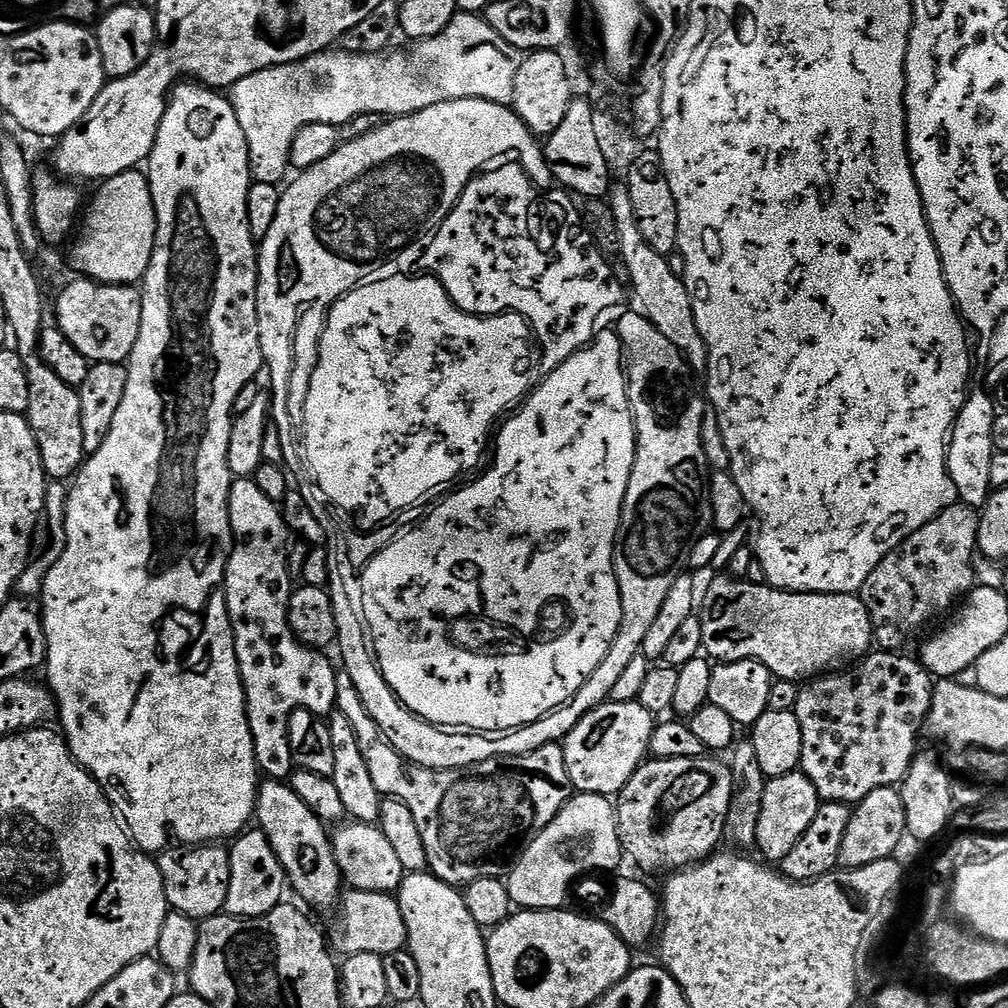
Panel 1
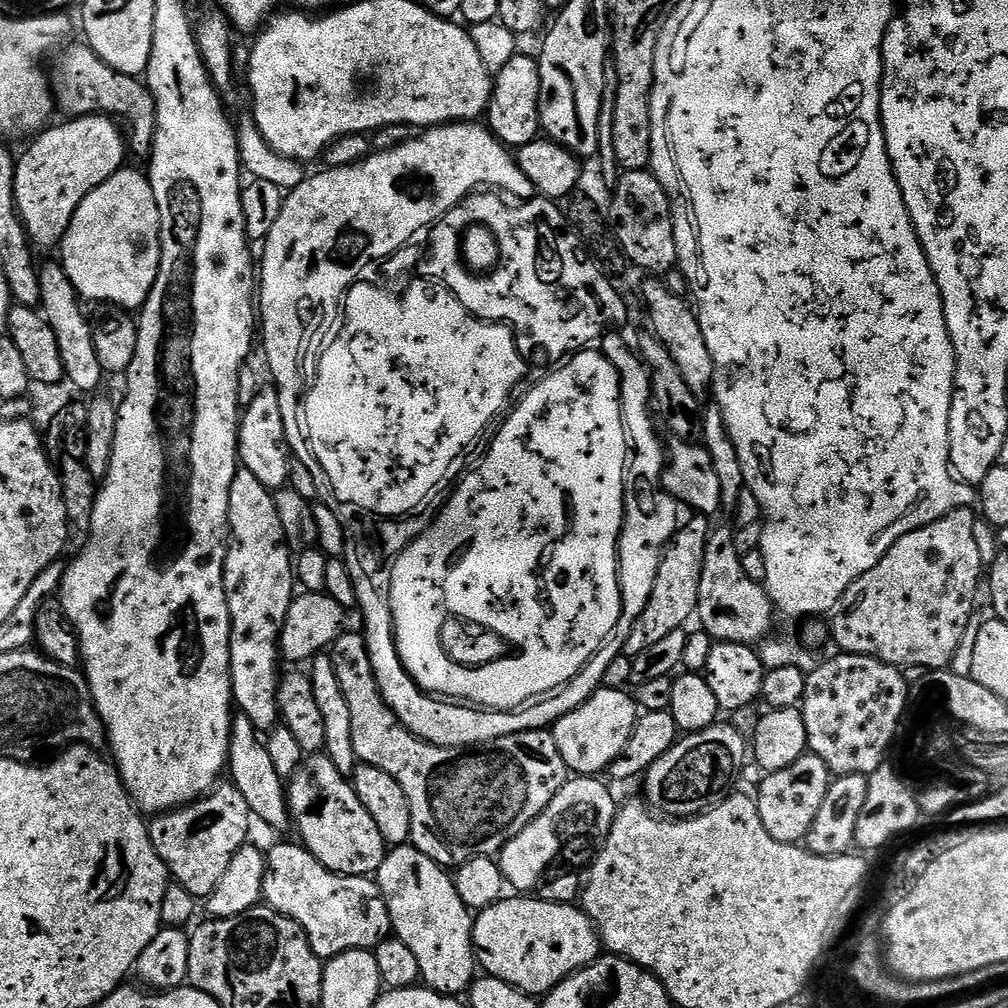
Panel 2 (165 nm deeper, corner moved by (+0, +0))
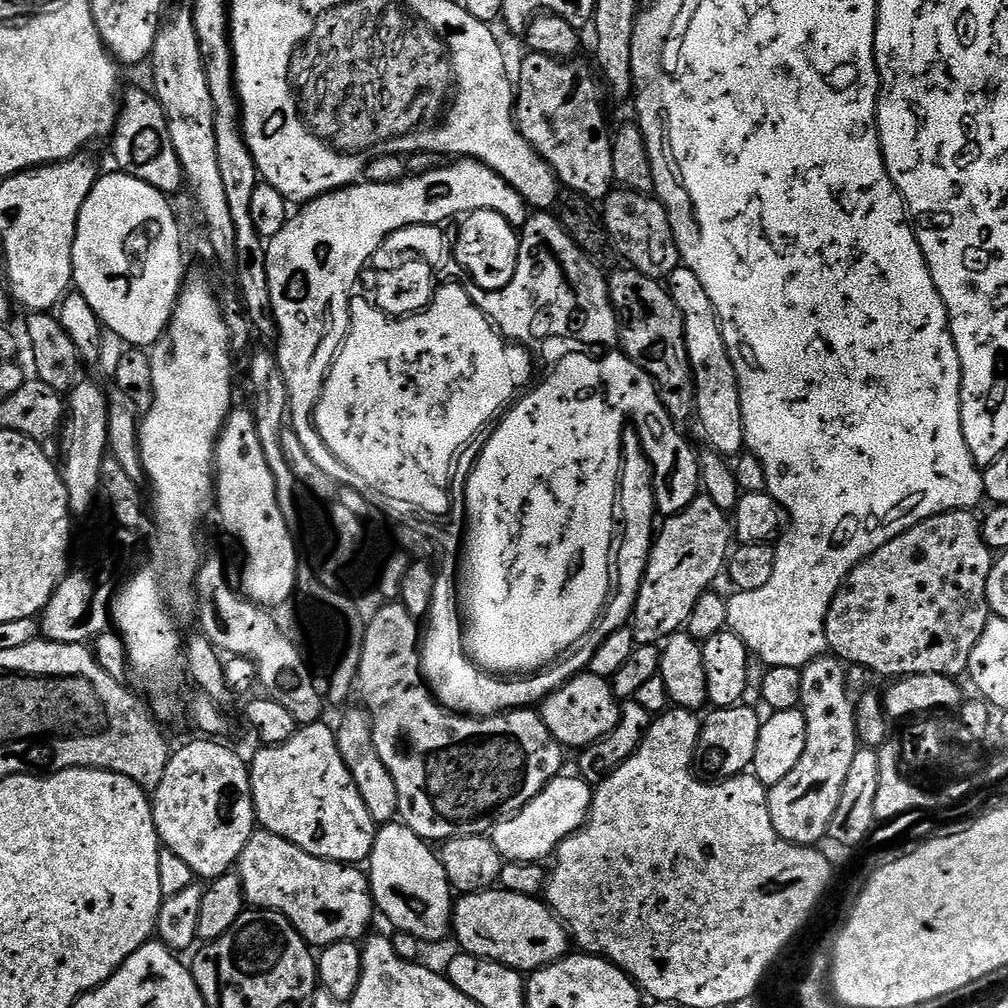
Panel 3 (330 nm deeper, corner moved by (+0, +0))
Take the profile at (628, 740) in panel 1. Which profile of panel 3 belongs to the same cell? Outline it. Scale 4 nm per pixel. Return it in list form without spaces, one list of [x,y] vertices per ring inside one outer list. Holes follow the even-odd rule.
[[[591,670],[568,680],[557,692],[551,692],[539,705],[538,711],[546,730],[565,749],[579,750],[598,742],[620,721],[621,701],[612,692],[611,683],[603,676],[595,676]]]

